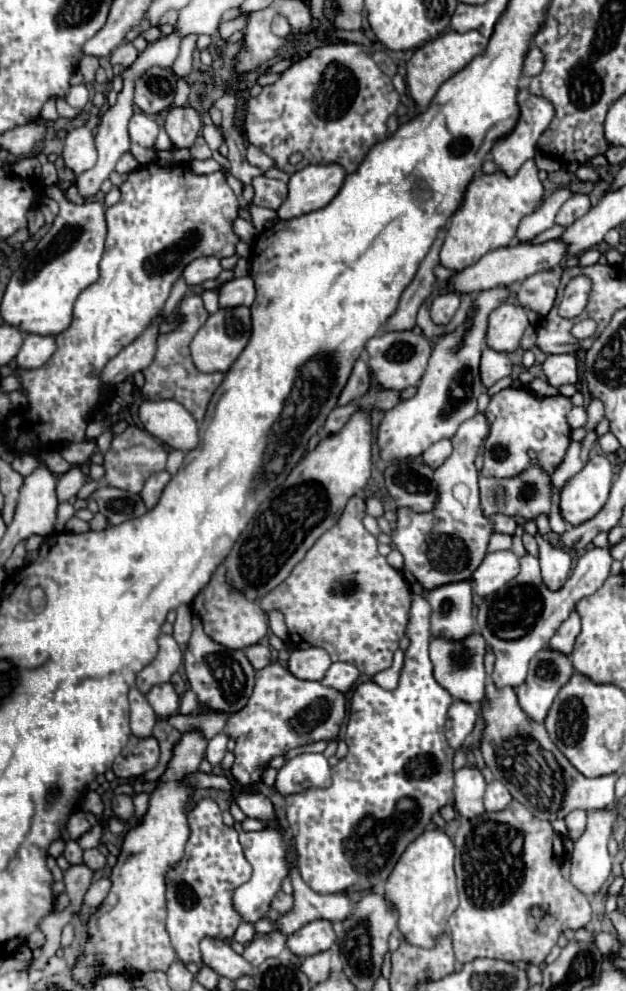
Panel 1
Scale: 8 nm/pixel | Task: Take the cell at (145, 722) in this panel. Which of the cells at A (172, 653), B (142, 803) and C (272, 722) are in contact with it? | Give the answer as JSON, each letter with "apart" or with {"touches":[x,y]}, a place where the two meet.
{"A":{"touches":[140,690]},"B":"apart","C":"apart"}

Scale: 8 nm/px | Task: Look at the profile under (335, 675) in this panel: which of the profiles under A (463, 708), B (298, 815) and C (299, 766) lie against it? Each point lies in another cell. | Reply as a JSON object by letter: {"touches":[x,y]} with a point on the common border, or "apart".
{"A":"apart","B":{"touches":[354,686]},"C":"apart"}

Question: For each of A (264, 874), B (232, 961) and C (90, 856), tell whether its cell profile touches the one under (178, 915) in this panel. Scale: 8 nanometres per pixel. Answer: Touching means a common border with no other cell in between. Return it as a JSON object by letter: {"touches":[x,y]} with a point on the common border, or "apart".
{"A":{"touches":[243,882]},"B":{"touches":[201,941]},"C":"apart"}

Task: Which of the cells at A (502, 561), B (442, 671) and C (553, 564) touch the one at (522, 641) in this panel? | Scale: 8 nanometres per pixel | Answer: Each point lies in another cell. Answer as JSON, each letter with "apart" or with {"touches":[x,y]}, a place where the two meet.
{"A":{"touches":[506,583]},"B":{"touches":[484,639]},"C":{"touches":[544,581]}}

